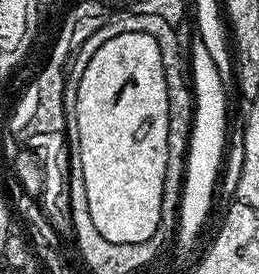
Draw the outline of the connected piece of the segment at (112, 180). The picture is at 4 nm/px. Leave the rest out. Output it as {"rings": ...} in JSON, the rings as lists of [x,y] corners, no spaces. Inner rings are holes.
{"rings":[[[146,33],[106,37],[92,52],[87,71],[81,73],[77,103],[77,143],[91,220],[96,231],[111,243],[141,243],[151,239],[160,227],[160,204],[167,171],[169,100],[163,55],[159,55],[157,39]]]}

